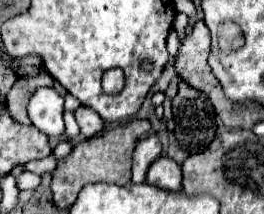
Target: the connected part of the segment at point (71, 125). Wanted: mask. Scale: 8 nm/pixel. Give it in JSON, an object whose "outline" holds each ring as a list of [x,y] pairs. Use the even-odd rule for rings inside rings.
{"outline":[[[64,111],[65,135],[69,140],[80,134],[79,126],[73,112]]]}

